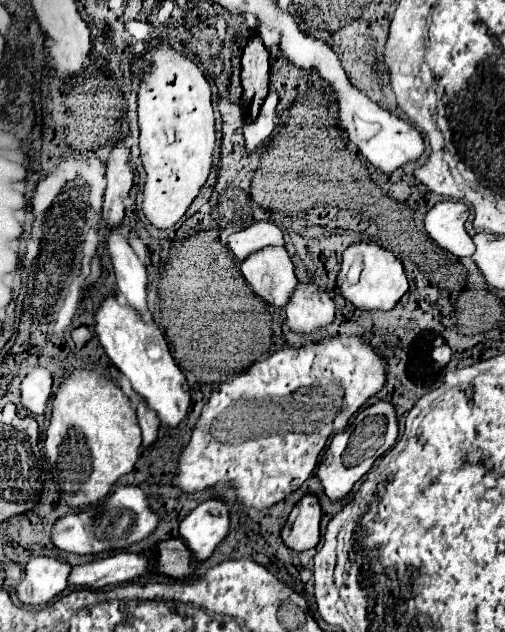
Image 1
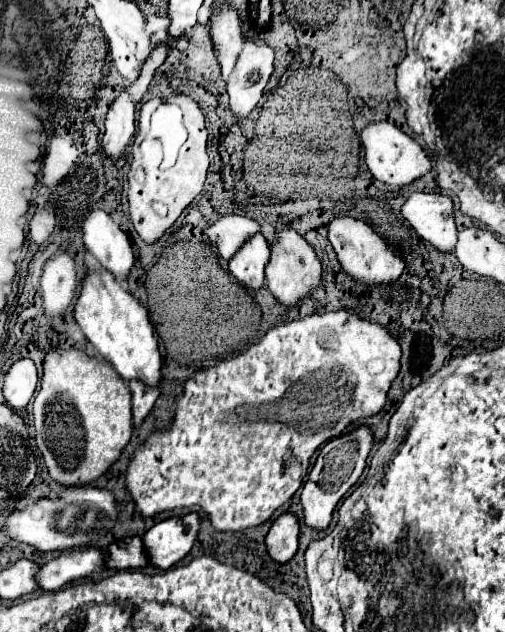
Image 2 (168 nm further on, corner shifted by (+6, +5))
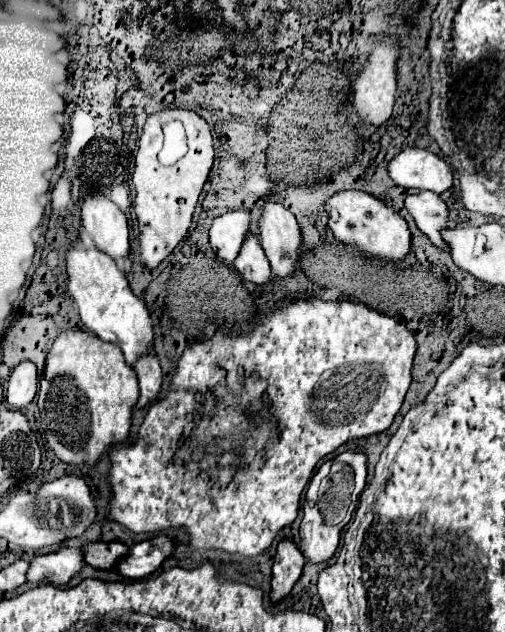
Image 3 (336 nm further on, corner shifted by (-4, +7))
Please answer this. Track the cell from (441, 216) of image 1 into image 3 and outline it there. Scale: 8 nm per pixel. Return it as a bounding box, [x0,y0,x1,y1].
[405,191,449,249]

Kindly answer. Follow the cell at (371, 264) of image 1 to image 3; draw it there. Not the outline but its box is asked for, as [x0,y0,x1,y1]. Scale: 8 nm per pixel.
[327,191,411,261]

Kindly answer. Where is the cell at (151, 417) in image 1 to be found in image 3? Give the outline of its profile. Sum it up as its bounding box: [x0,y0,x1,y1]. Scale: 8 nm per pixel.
[135,353,163,409]

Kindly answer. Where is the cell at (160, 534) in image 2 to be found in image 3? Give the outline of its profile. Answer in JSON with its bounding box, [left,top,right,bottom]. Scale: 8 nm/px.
[117,539,165,579]

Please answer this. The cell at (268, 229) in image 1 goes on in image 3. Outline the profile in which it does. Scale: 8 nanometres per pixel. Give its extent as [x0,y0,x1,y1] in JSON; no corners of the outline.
[209,211,249,263]

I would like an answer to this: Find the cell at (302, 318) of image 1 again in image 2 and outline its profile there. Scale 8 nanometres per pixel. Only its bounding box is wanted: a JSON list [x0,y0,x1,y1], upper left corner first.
[265,229,321,307]

